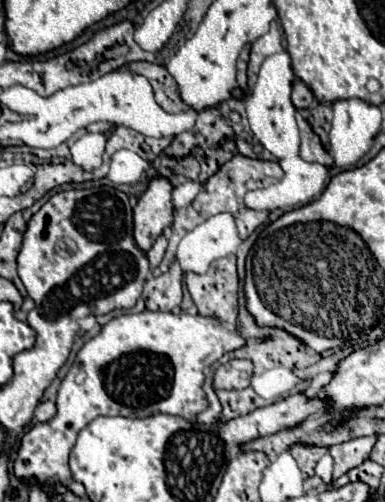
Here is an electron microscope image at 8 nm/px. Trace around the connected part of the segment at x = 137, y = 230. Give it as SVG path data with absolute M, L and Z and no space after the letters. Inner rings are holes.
M155 176L137 200L133 210L133 234L137 246L143 252L147 252L157 236L165 230L165 226L171 226L173 222L171 192L171 182L163 176Z

